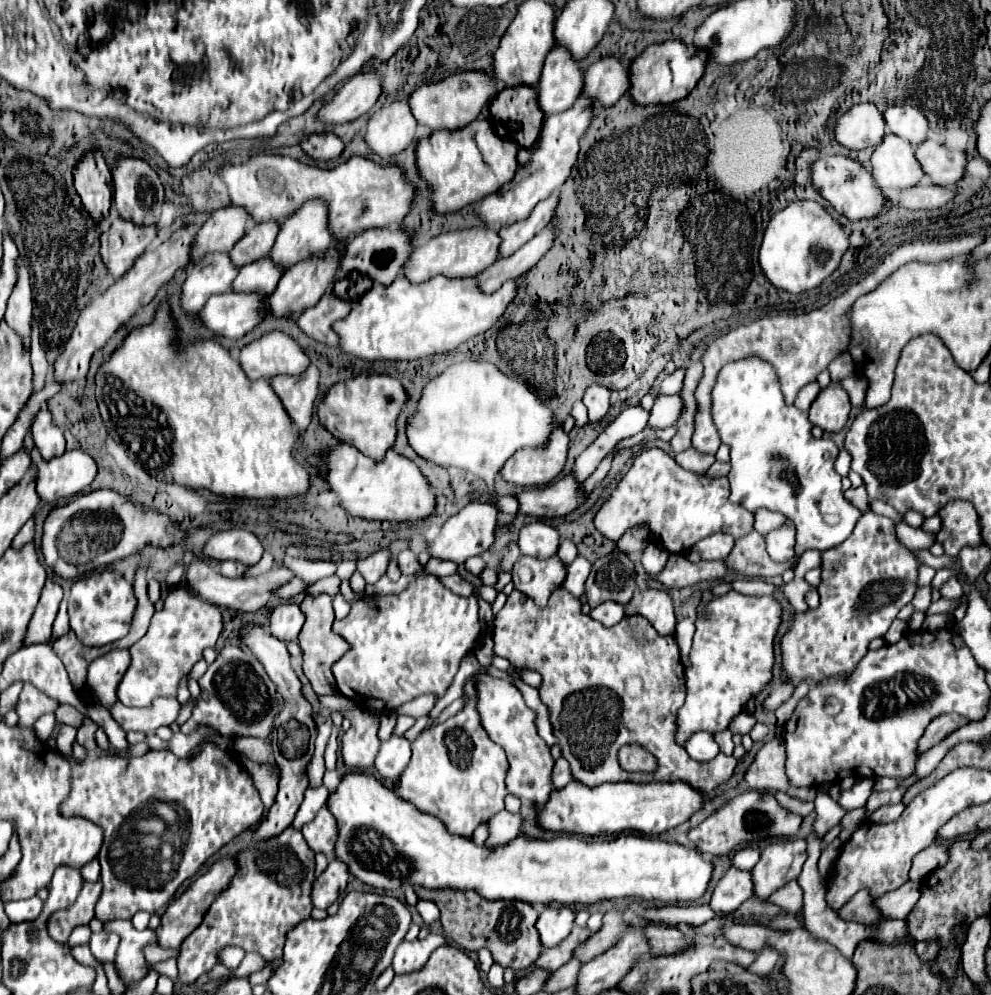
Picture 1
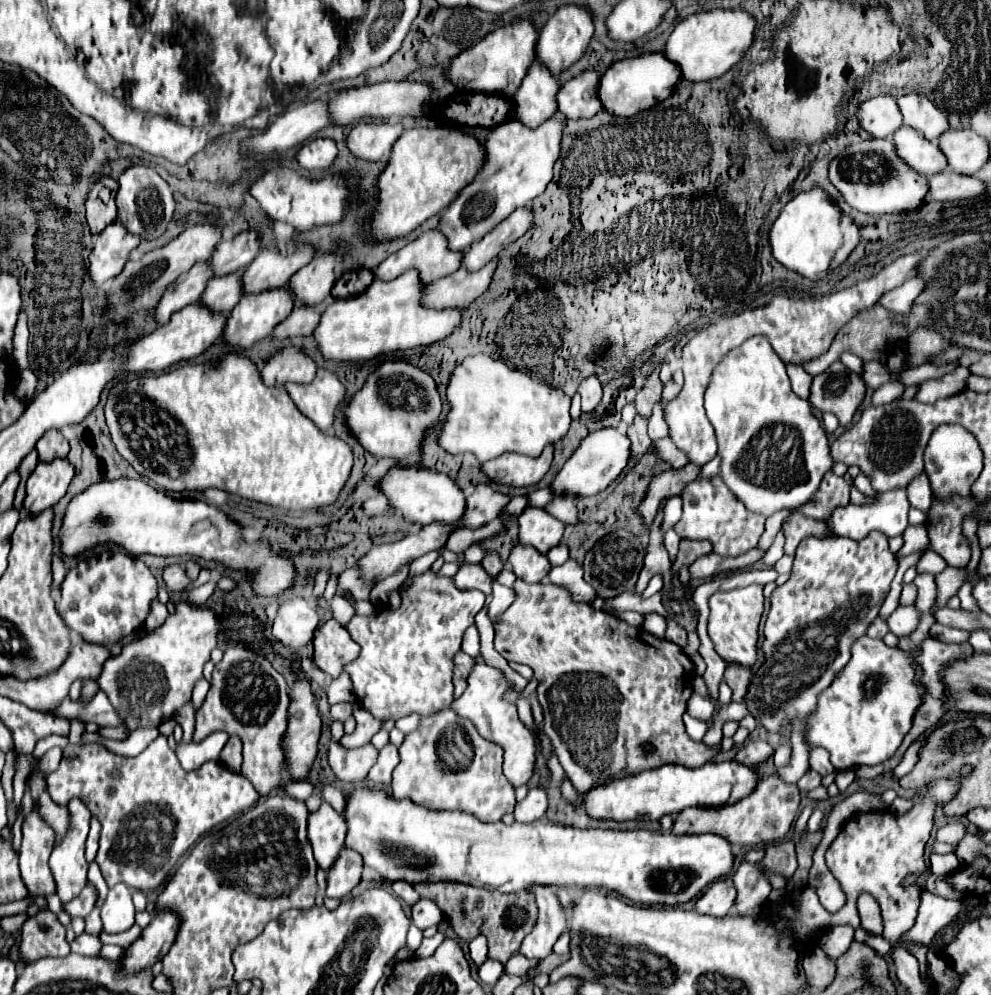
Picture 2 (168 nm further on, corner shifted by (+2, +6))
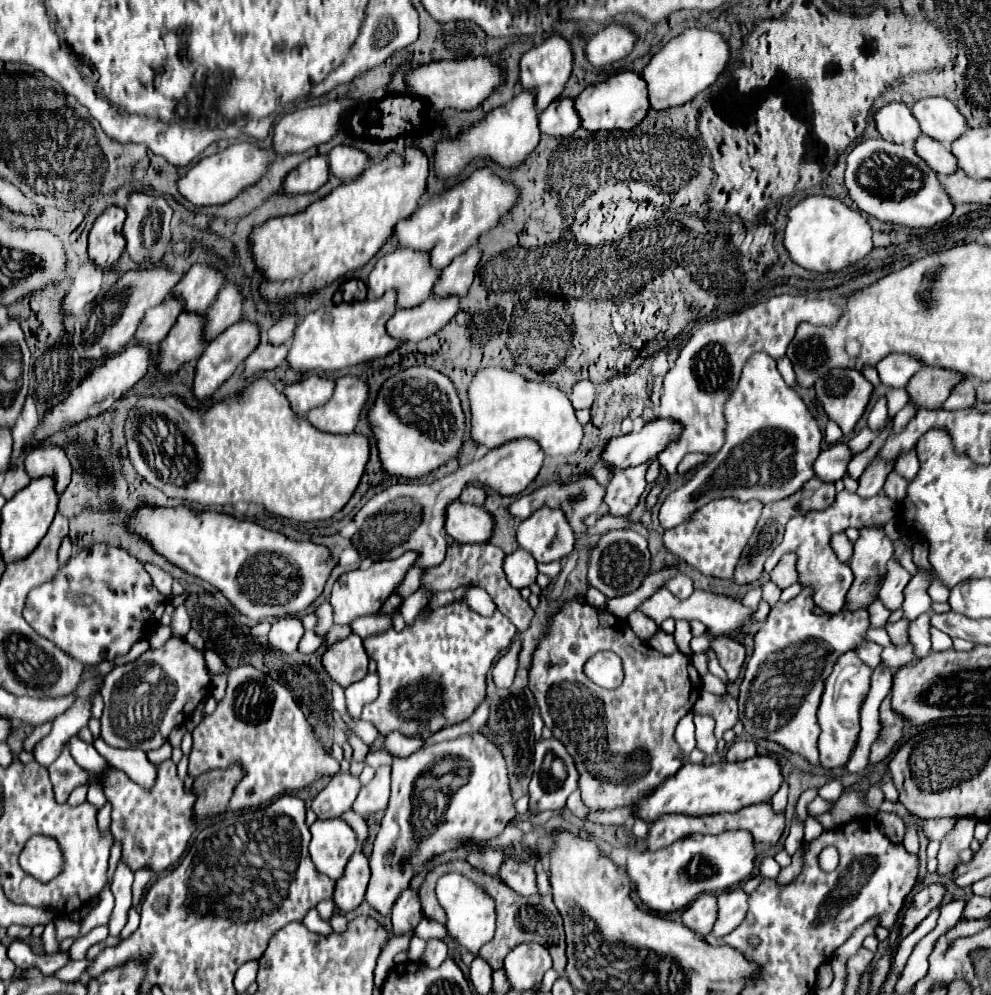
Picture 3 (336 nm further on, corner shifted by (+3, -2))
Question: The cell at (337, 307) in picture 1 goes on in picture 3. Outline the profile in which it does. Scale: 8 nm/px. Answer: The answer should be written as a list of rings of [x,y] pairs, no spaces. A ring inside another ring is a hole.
[[[262,339],[262,341],[258,343],[258,347],[250,353],[250,357],[244,361],[242,377],[244,377],[244,379],[254,379],[254,377],[258,377],[262,371],[276,369],[276,367],[286,359],[286,353],[288,353],[288,347],[286,347],[286,345],[274,347],[274,345],[270,345],[266,339]]]

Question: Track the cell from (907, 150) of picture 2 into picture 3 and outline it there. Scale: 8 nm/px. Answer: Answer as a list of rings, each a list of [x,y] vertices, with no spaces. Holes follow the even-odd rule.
[[[920,135],[920,139],[916,141],[916,153],[940,175],[950,175],[958,169],[956,157],[952,155],[952,151],[948,149],[948,145],[928,137],[928,135]]]

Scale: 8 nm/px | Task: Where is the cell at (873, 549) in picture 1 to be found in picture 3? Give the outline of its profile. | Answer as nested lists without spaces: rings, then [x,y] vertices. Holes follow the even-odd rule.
[[[804,589],[796,599],[778,603],[770,611],[764,627],[754,635],[754,653],[746,663],[738,705],[740,721],[748,735],[776,741],[788,751],[806,757],[812,765],[818,765],[816,741],[820,727],[816,709],[824,691],[824,679],[840,655],[864,641],[870,615],[864,609],[854,613],[840,611],[832,617],[814,617],[812,607],[812,591]]]

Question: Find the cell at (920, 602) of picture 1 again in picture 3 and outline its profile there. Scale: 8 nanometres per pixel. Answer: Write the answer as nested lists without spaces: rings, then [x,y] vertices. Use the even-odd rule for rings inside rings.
[[[876,601],[874,605],[870,605],[870,625],[872,627],[884,627],[888,617],[890,617],[890,611],[884,607],[882,601]]]

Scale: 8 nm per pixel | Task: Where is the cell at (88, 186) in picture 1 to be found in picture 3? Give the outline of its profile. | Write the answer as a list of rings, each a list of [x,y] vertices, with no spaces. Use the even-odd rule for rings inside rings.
[[[108,207],[94,223],[90,237],[88,237],[88,253],[90,261],[98,267],[116,267],[124,247],[126,239],[122,233],[126,213],[118,207]]]

